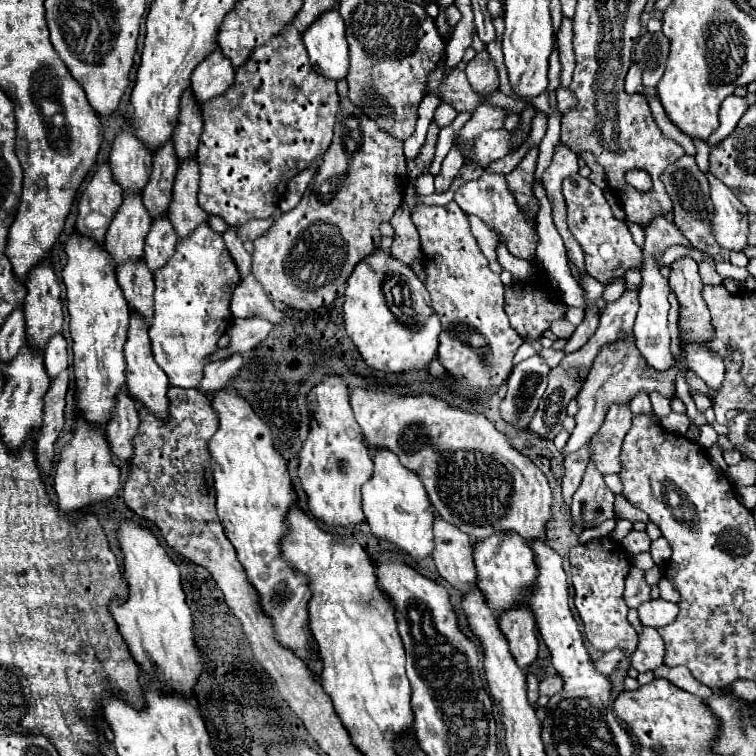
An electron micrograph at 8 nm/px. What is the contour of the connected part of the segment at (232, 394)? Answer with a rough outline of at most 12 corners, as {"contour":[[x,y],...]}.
{"contour":[[212,394],[218,518],[278,642],[304,662],[306,576],[280,554],[294,504],[270,426]]}

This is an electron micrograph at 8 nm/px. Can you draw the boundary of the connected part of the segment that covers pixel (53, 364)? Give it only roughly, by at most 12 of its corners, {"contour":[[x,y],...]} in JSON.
{"contour":[[54,334],[44,348],[44,366],[56,378],[68,366],[66,338]]}

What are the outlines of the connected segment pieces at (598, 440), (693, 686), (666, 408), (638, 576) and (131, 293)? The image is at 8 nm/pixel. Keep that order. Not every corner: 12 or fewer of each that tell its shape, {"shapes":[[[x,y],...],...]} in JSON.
{"shapes":[[[612,404],[588,442],[602,474],[620,472],[620,446],[630,428],[630,408]],[[662,664],[654,676],[670,680],[674,686],[710,698],[712,690],[694,680],[686,666],[670,668]],[[650,394],[654,414],[666,418],[670,414],[670,400],[660,394]],[[630,564],[624,600],[638,608],[650,600],[644,572]],[[146,262],[116,274],[130,310],[150,322],[154,278]]]}

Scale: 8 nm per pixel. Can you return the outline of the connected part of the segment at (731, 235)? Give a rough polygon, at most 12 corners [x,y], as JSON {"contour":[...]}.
{"contour":[[710,170],[710,230],[722,248],[748,244],[748,210]]}

